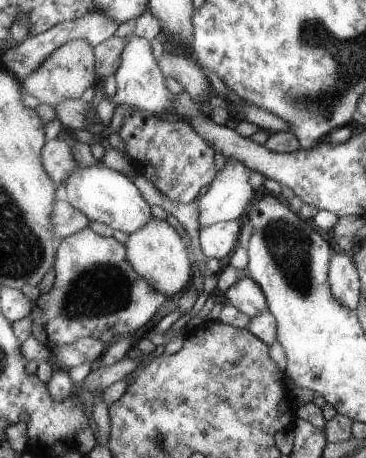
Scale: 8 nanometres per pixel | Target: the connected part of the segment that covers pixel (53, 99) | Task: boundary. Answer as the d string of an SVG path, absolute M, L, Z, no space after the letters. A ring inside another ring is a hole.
M73 40L57 48L53 54L49 54L41 64L39 70L31 72L21 80L23 91L39 100L42 104L57 106L65 98L80 99L83 92L95 84L97 76L93 70L96 58L93 58L92 44L85 40Z

